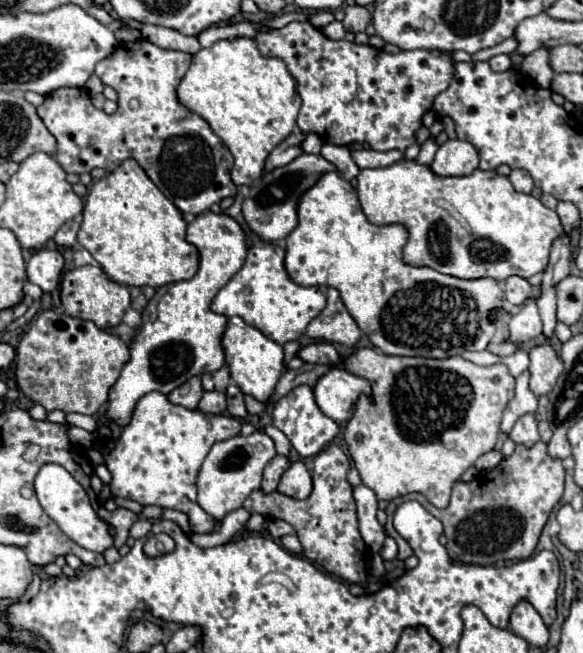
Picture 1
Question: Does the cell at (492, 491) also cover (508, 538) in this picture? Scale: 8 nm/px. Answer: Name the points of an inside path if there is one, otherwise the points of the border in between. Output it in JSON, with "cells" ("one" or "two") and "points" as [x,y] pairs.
{"cells":"one","points":[[505,514]]}

